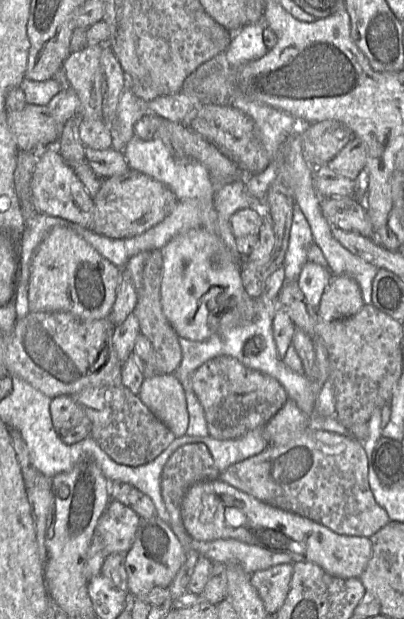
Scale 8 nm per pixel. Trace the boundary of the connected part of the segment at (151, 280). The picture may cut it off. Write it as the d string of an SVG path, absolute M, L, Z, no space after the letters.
M161 249L148 251L142 275L142 288L137 293L137 304L134 308L134 314L139 321L140 333L146 336L153 345L158 373L174 374L182 360L182 350L179 344L179 336L162 310L160 298L162 273L163 256Z

